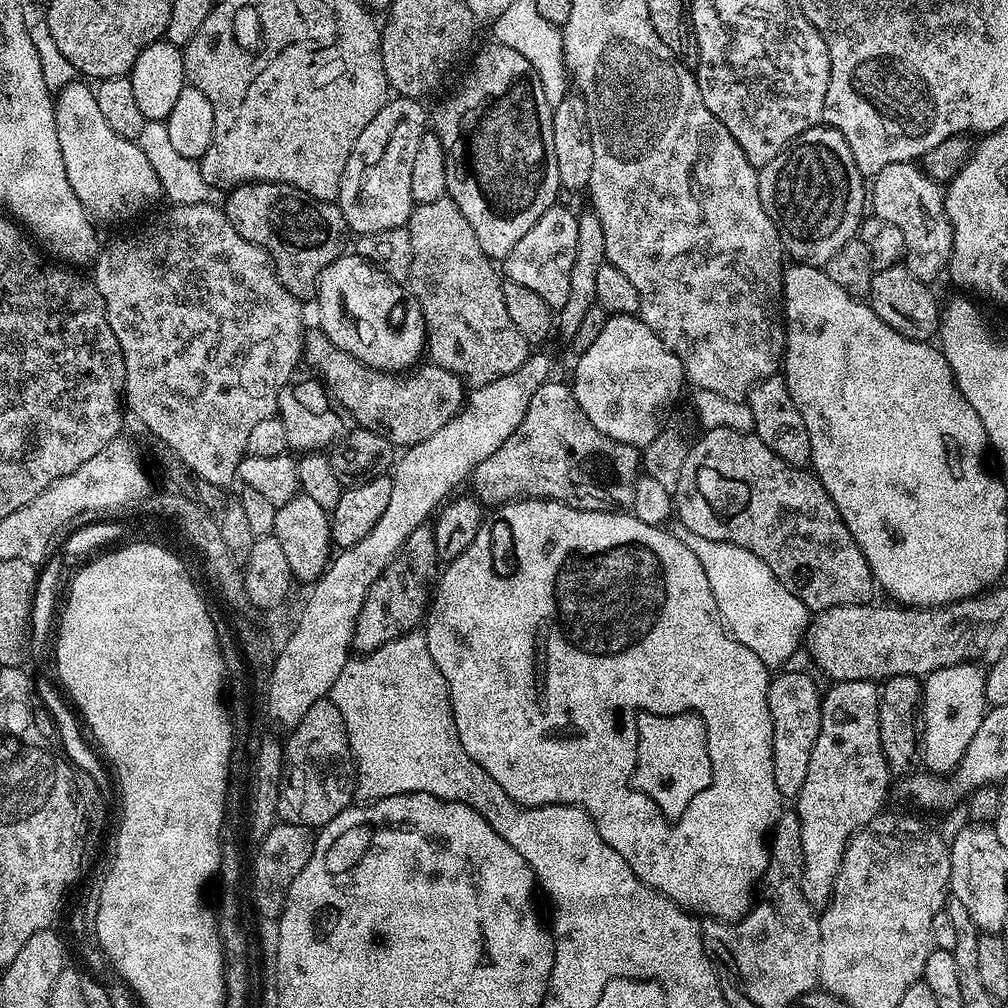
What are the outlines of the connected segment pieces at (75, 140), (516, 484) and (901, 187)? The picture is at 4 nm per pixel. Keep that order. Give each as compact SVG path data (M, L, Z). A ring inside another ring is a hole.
M73 82L65 85L55 93L54 103L56 106L56 125L58 126L58 146L62 150L62 162L66 162L66 178L70 182L70 187L74 189L74 198L78 198L78 202L82 202L82 206L92 217L93 221L100 220L128 220L131 216L139 214L143 208L148 208L156 199L161 199L162 193L160 183L158 182L158 174L154 174L154 166L150 166L150 162L146 162L146 154L142 154L139 143L135 140L127 140L122 138L122 134L114 134L114 129L106 122L106 117L100 113L98 102L96 101L95 91L91 87L80 84L84 82Z
M549 382L540 387L534 398L530 398L526 418L522 418L518 430L510 434L510 438L506 438L506 442L486 458L486 462L473 470L470 484L476 487L475 495L485 506L511 504L513 500L556 500L559 504L579 508L581 512L615 512L631 509L635 482L641 475L641 449L602 434L602 430L582 414L567 383Z
M916 162L882 166L882 170L870 180L871 211L902 230L908 255L906 267L914 278L925 282L932 282L939 272L943 273L952 256L952 227L944 209L944 194L945 189Z

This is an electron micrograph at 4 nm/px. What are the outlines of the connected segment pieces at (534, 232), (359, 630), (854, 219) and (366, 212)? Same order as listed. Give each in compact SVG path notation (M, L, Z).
M557 202L548 208L546 214L518 238L514 250L502 261L502 272L507 279L534 290L553 310L566 306L566 298L570 298L570 266L574 266L574 254L578 250L577 213L563 208L562 204Z
M425 526L414 530L406 538L402 550L382 570L378 582L370 586L366 602L362 602L362 614L358 614L354 626L352 647L363 654L386 646L394 638L415 632L421 627L430 607L430 597L434 592L434 581L438 576L438 557L434 546L434 534L431 527Z
M827 126L806 130L796 140L791 140L773 160L763 164L758 175L758 194L762 198L762 206L778 230L785 253L793 261L827 266L830 258L834 258L846 242L857 239L860 221L866 215L866 177L858 170L854 154L838 130Z
M396 96L389 99L388 103L382 106L382 110L378 110L378 114L374 114L374 118L370 118L370 126L366 126L366 130L362 130L362 134L358 134L358 142L354 142L354 150L350 150L350 158L346 158L346 170L342 170L342 182L340 183L340 194L338 197L344 221L348 223L349 233L356 236L365 236L366 234L374 234L377 230L394 230L407 225L414 207L414 201L410 194L410 173L412 173L414 167L416 151L418 151L418 146L422 142L422 134L430 124L430 116L427 111L424 113L424 106L421 101L411 100L408 96Z

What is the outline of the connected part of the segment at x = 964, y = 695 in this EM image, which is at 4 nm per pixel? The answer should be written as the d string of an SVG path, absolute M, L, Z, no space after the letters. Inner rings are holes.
M965 662L963 664L951 664L949 668L940 668L930 673L923 681L924 685L924 759L923 767L929 773L951 774L962 762L966 754L966 746L970 746L970 738L978 734L978 726L982 726L982 718L986 711L984 699L985 673L975 663Z

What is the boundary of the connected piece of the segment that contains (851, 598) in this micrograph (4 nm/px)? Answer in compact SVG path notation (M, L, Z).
M710 428L703 435L695 441L704 450L702 456L720 456L722 466L720 474L704 470L704 476L722 480L718 476L726 474L722 486L704 486L708 494L712 492L714 504L732 504L732 492L744 492L750 494L752 506L760 506L760 512L684 512L678 517L682 527L702 534L702 538L750 550L813 613L834 606L866 604L873 599L870 566L815 471L786 463L752 432Z

